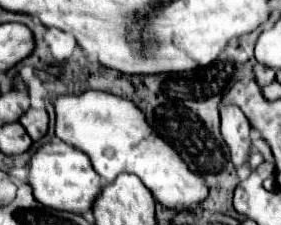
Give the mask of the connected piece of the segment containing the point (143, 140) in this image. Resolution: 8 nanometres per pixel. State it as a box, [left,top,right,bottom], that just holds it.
[54,90,208,208]

